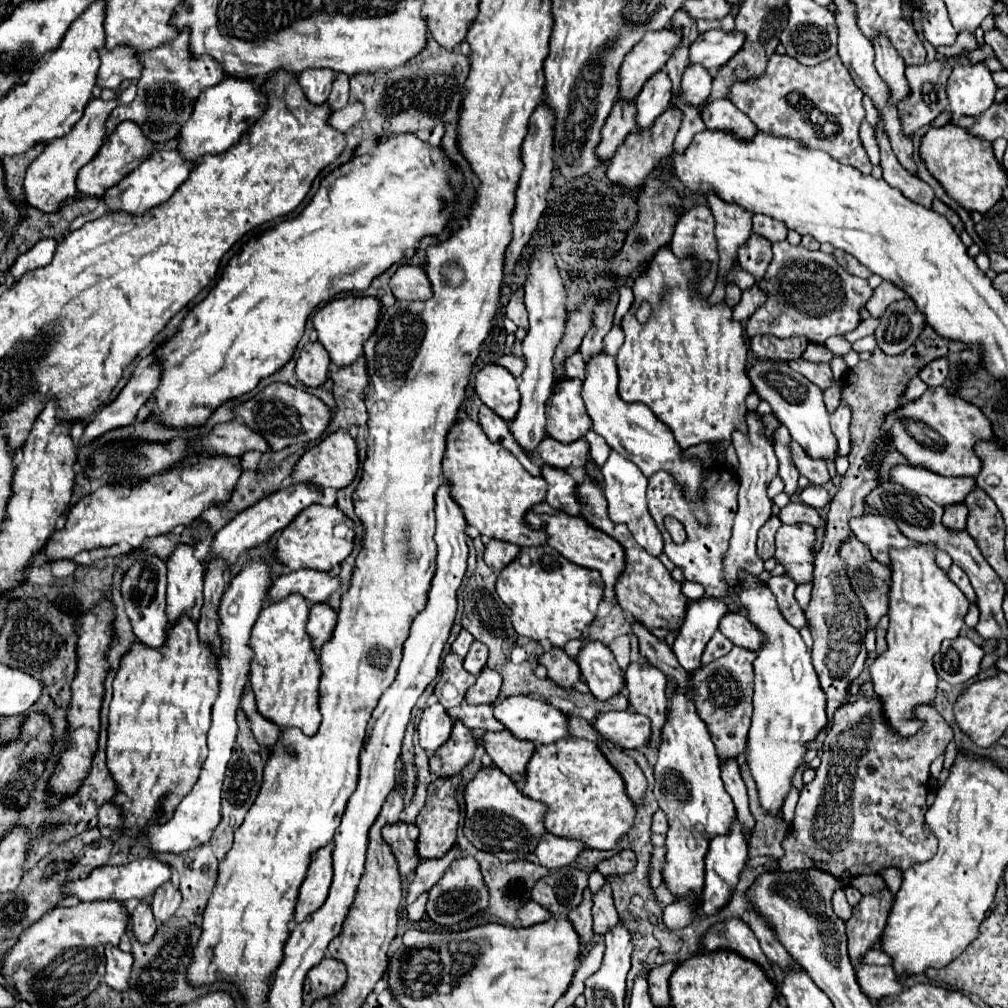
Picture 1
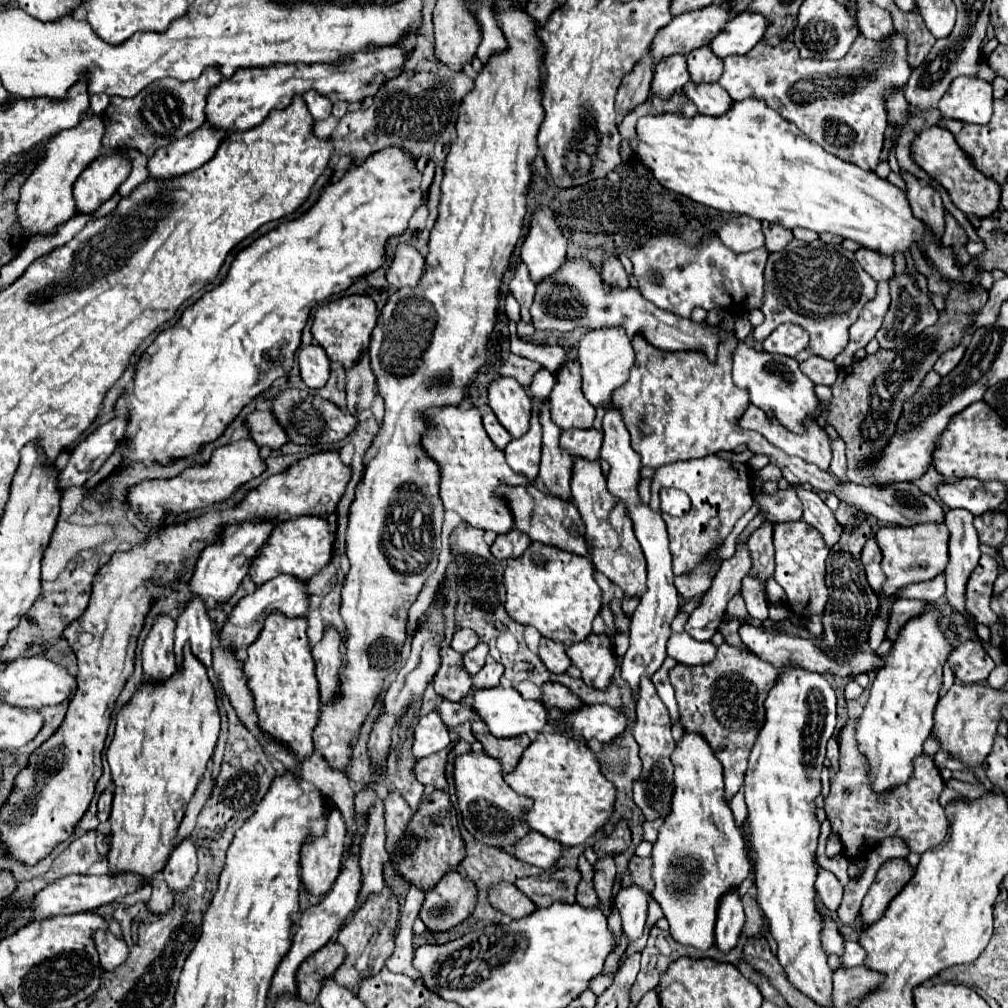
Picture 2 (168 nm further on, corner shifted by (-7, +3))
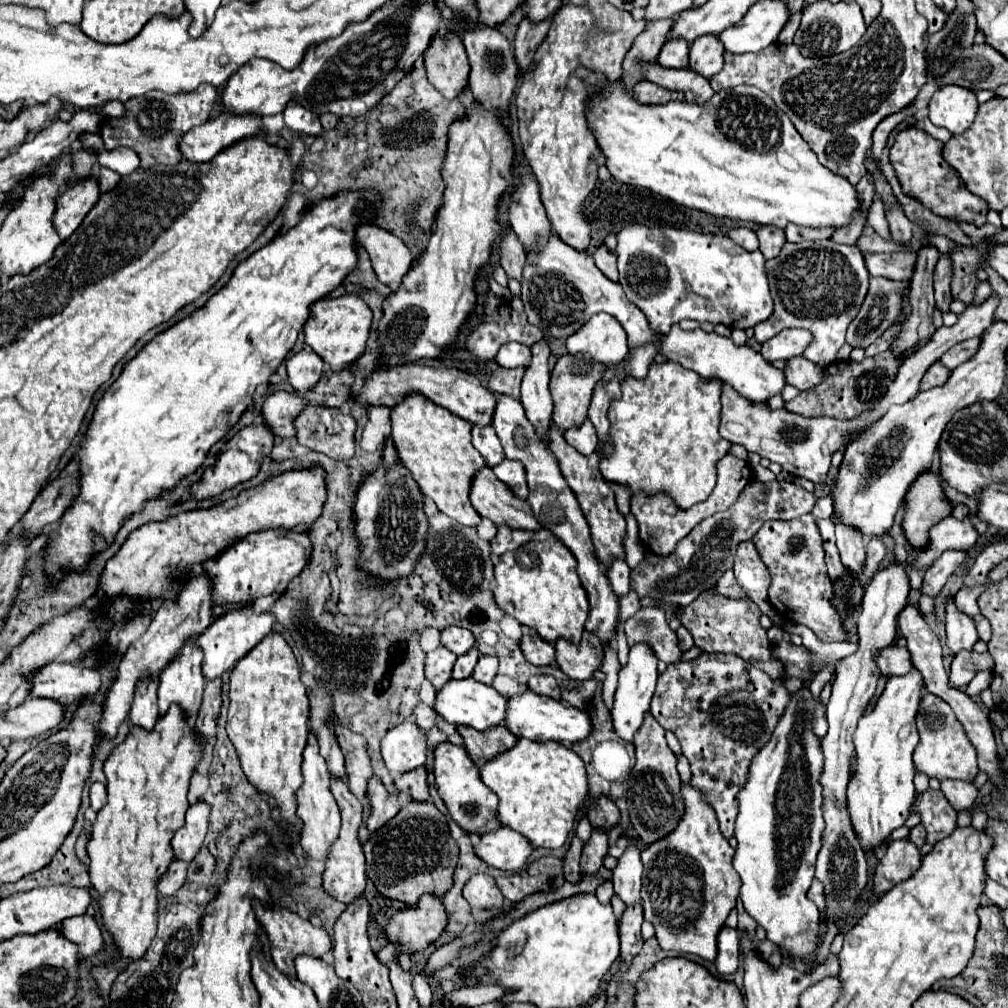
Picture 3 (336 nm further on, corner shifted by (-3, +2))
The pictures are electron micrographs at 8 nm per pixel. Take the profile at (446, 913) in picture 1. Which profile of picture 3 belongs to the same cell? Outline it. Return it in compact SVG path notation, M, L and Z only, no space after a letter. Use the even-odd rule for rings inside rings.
M421 897L415 907L405 907L397 911L387 927L385 935L389 943L399 945L399 953L415 955L437 941L447 923L447 913L439 897Z

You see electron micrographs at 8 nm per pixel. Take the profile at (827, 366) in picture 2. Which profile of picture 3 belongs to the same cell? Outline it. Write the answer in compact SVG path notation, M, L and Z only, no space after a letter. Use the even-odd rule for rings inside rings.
M803 355L791 357L791 359L787 361L783 373L785 373L787 385L797 387L799 391L811 389L811 387L819 385L821 379L823 379L823 367L807 361Z

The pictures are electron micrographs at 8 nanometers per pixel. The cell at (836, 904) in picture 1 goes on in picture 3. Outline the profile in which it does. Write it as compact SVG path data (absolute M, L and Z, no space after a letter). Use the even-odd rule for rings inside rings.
M815 879L815 881L813 881L813 885L809 887L809 891L807 891L807 897L809 897L809 899L811 899L811 901L813 901L813 903L815 903L815 905L821 909L821 911L825 909L825 895L823 895L823 885L821 885L817 879Z

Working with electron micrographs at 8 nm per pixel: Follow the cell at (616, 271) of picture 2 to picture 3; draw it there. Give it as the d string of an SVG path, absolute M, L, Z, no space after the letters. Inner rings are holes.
M599 245L593 253L593 259L597 263L597 267L601 269L601 273L605 273L611 281L619 281L619 273L617 273L617 257L611 249L607 249L607 245Z

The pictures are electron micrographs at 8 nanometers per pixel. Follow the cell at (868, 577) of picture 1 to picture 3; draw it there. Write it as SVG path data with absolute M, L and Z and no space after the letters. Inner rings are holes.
M873 537L867 545L867 561L865 561L865 571L863 571L863 579L871 579L879 567L879 563L885 559L887 549L885 543L877 537Z

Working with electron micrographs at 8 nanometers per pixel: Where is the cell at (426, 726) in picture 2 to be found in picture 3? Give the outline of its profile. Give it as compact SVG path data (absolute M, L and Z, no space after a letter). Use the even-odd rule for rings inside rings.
M405 721L391 731L381 741L383 763L391 775L403 775L425 763L425 733L413 723Z

